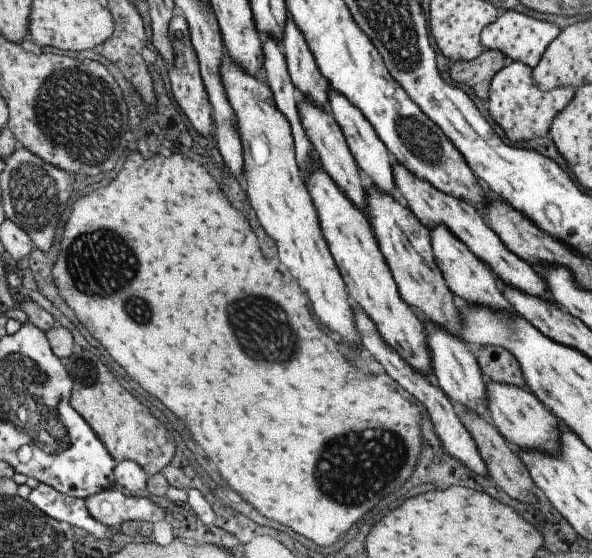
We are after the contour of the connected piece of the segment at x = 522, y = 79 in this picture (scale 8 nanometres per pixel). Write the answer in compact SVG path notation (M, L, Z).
M508 61L495 73L488 85L487 111L511 143L545 136L551 120L574 96L574 89L567 86L543 92L533 85L531 75L532 69L525 64Z

